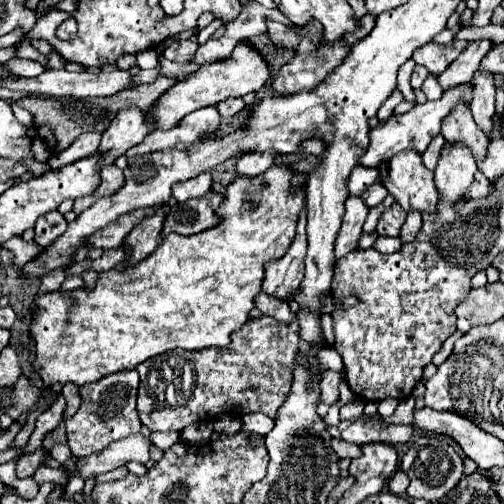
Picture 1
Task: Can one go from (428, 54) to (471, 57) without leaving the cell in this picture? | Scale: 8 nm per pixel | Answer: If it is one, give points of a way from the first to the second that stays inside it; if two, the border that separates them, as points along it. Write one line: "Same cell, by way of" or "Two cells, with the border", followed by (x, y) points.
Two cells, with the border (436, 76), (443, 73), (447, 67), (450, 67), (470, 42)

